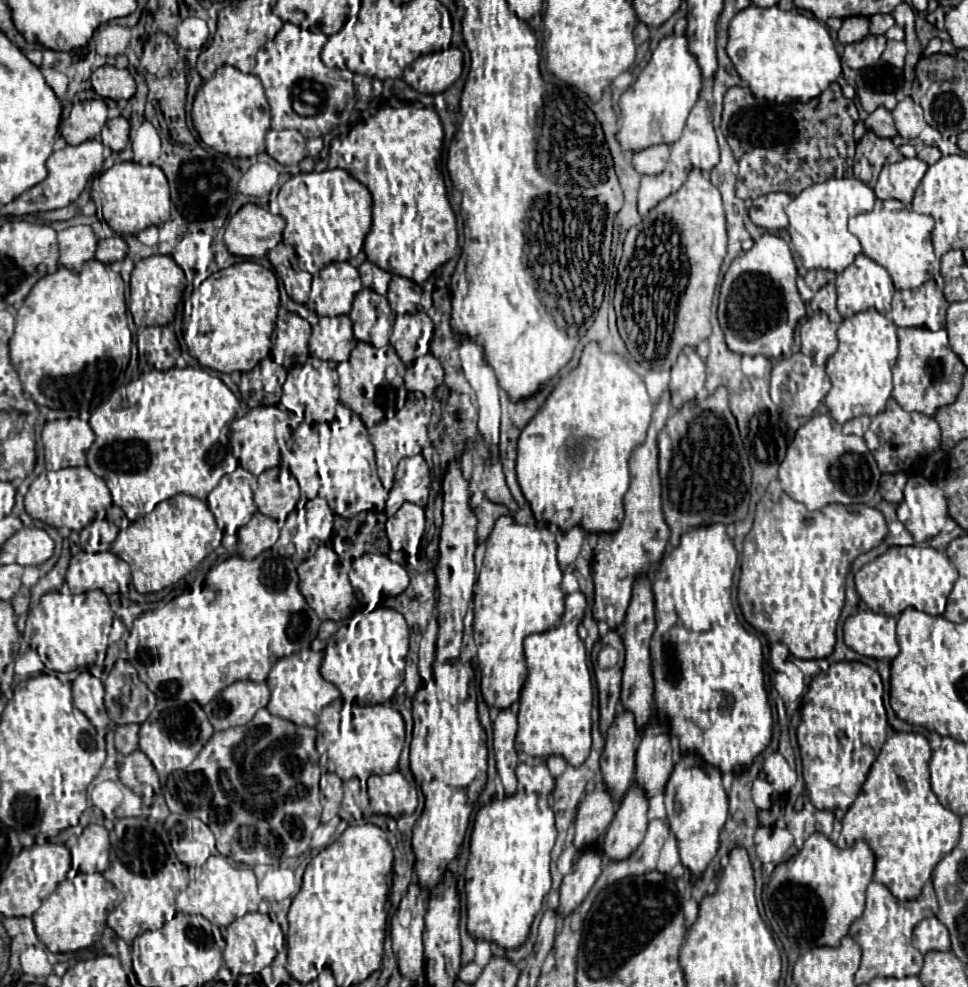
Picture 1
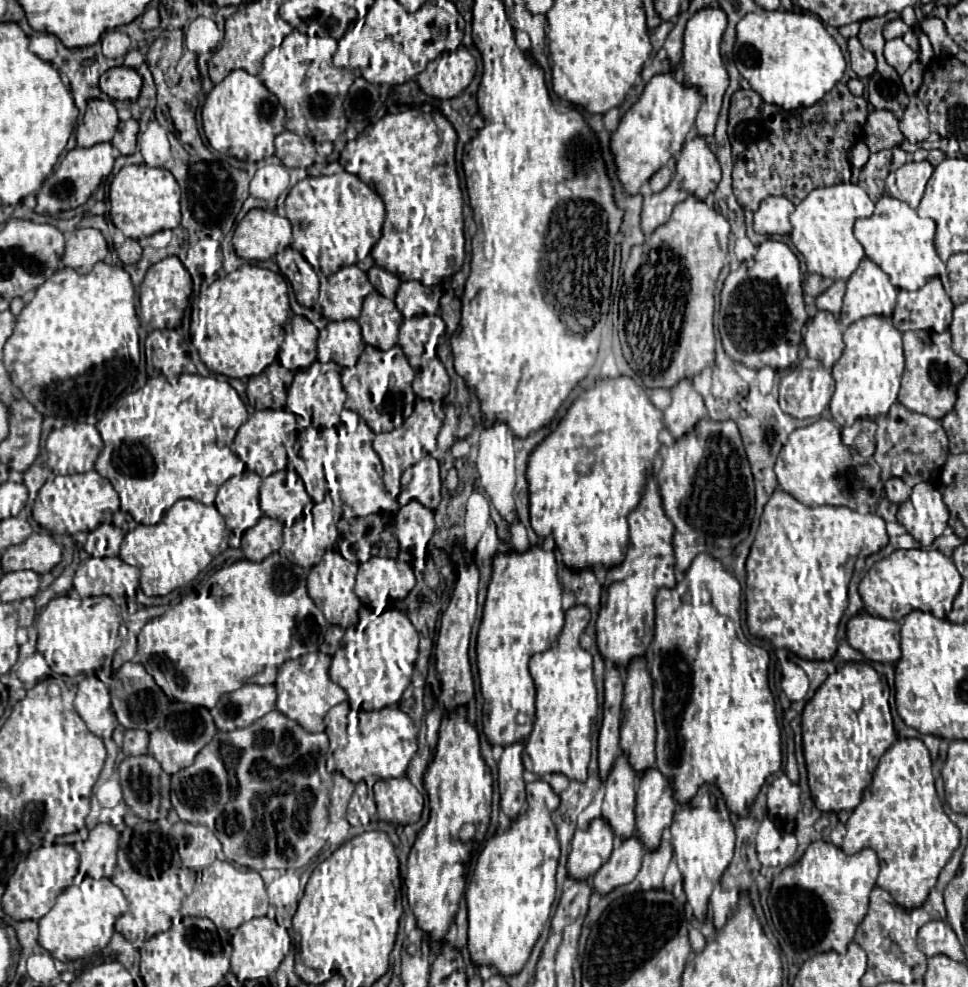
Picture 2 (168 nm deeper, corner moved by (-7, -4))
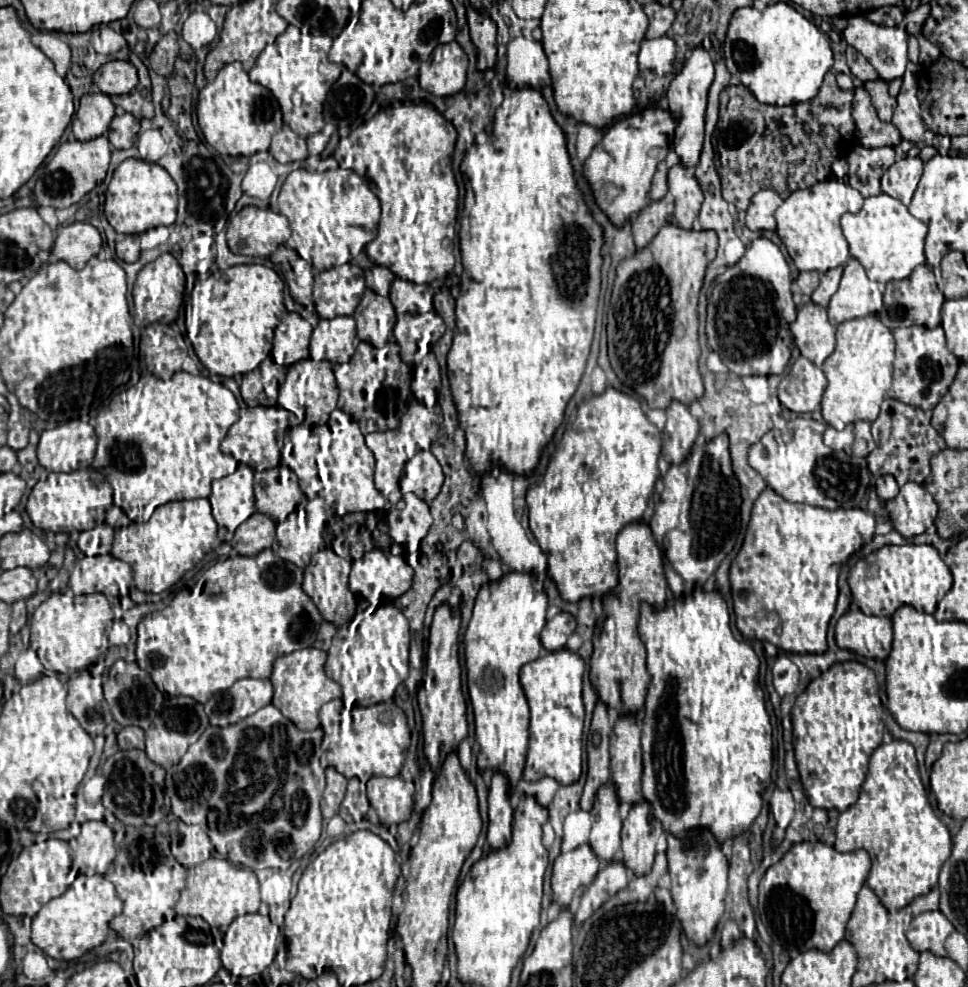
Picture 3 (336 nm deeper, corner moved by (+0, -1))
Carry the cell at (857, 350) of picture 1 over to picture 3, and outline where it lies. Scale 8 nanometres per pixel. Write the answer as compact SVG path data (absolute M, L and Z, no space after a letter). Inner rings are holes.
M866 315L840 323L836 329L836 349L824 361L828 387L822 395L822 415L834 429L844 429L854 421L874 421L880 413L880 405L888 393L894 365L894 337L892 331L878 319L878 315Z

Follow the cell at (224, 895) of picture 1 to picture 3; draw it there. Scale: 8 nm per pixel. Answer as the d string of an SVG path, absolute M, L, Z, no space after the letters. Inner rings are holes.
M210 857L208 861L204 861L202 865L190 871L186 889L182 891L180 901L176 903L176 913L198 915L210 927L226 929L238 915L256 913L258 907L260 907L260 893L258 893L258 879L254 871L250 871L248 867L232 865L228 861Z

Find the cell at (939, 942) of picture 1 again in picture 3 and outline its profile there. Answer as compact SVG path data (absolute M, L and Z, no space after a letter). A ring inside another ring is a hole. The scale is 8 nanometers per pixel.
M928 911L912 919L906 937L916 951L930 951L934 955L946 957L948 951L944 949L944 941L952 931L952 923L940 911Z

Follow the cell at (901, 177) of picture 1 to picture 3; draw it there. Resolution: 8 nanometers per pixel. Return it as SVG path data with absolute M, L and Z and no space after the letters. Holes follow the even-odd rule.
M904 157L904 159L896 161L882 175L880 182L882 191L886 195L902 201L904 205L910 205L916 185L922 177L922 167L924 167L924 163L918 157Z

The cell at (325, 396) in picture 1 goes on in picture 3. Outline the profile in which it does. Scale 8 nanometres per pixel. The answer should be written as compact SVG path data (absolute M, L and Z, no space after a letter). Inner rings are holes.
M306 358L304 361L294 363L287 370L284 383L280 386L280 399L278 405L288 409L290 412L290 426L294 427L303 423L312 427L312 425L324 425L330 417L330 413L337 408L339 390L334 381L334 373L332 373L332 365L328 361L312 361Z

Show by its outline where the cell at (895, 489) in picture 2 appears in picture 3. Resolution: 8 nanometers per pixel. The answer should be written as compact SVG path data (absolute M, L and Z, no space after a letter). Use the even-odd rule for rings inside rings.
M884 475L880 479L876 479L876 493L880 499L894 499L898 495L898 483L892 475Z

